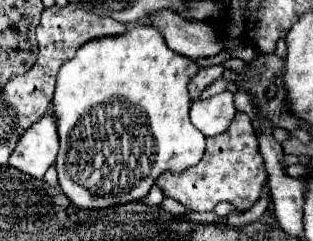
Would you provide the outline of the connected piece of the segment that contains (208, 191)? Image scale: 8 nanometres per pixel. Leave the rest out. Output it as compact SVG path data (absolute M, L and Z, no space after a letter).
M237 112L227 132L207 138L205 154L197 166L191 166L183 174L163 174L157 180L157 186L167 198L181 202L193 212L211 212L219 202L231 202L235 208L247 210L259 200L265 178L267 170L259 154L259 142L251 120L247 114Z

